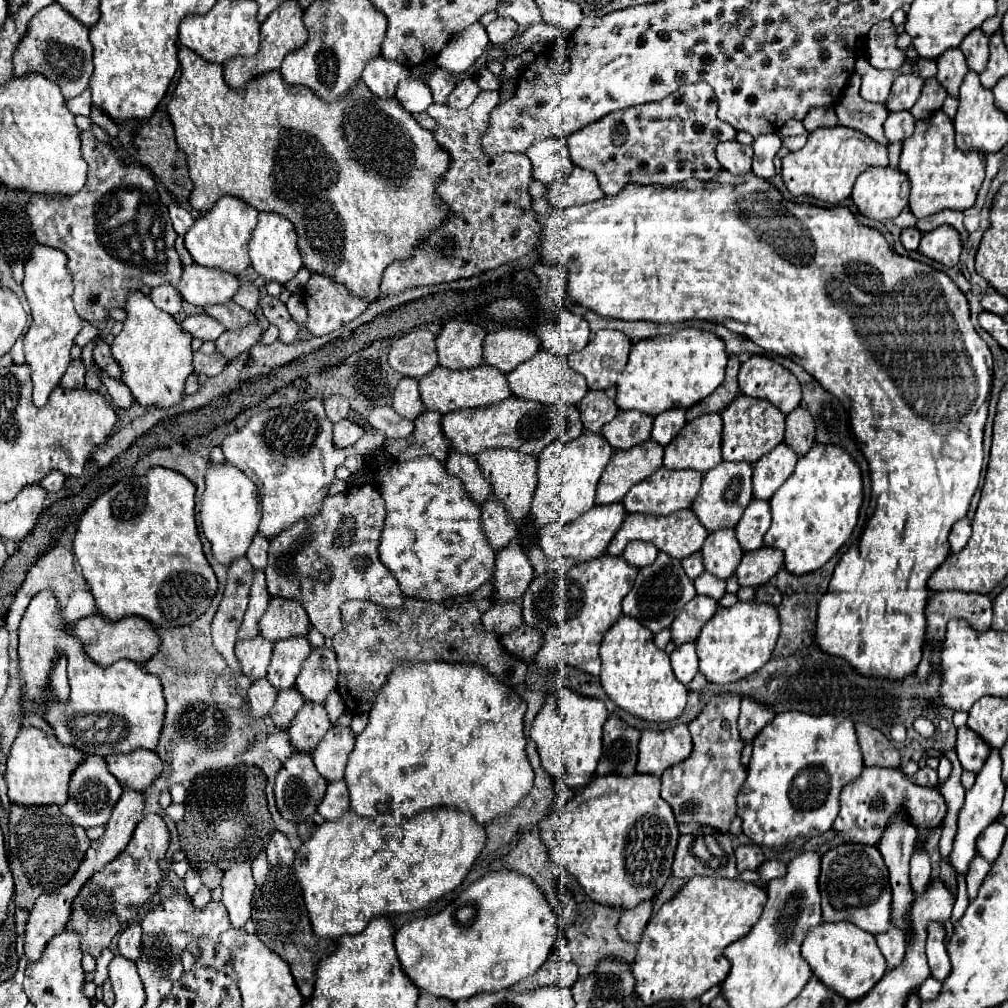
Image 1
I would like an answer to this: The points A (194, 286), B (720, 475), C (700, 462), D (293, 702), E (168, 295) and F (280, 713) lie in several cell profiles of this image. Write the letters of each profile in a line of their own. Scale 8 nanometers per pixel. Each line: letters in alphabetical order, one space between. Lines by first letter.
A
B
C
D F
E

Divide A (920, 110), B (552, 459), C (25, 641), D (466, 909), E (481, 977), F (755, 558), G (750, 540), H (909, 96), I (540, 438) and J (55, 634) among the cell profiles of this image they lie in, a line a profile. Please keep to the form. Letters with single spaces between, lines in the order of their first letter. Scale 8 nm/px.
A
B
C J
D E
F
G
H
I

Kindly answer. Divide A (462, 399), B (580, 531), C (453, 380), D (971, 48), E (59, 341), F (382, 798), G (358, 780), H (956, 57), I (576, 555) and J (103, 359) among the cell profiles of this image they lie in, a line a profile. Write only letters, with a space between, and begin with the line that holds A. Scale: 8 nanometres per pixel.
A C
B I
D
E
F G
H
J

